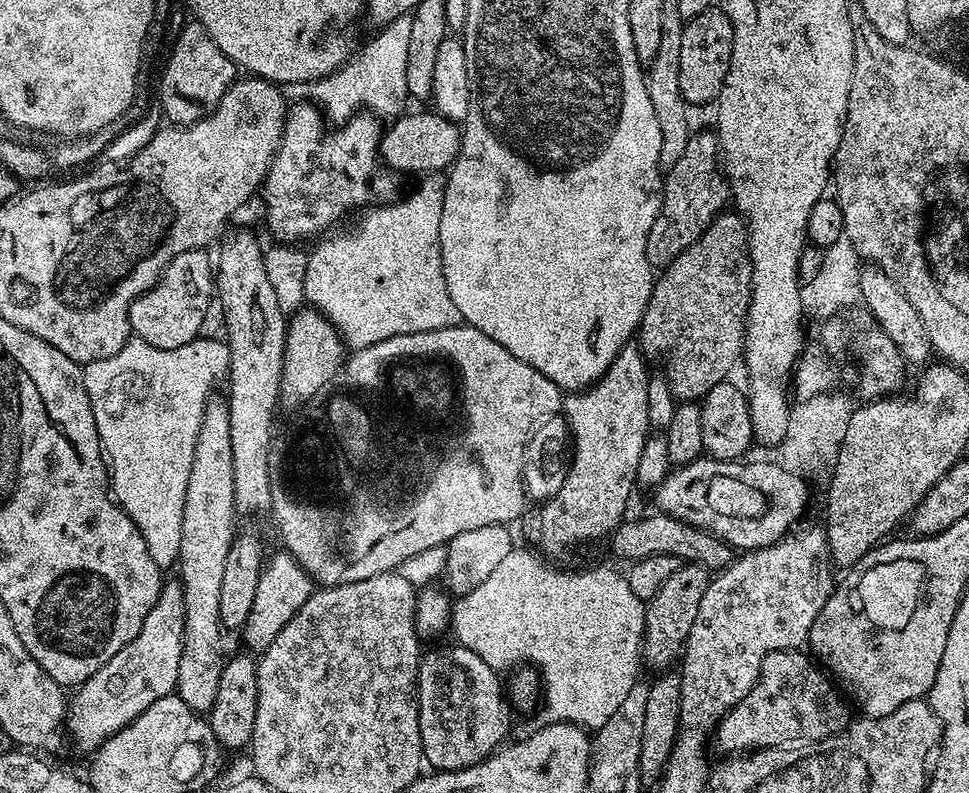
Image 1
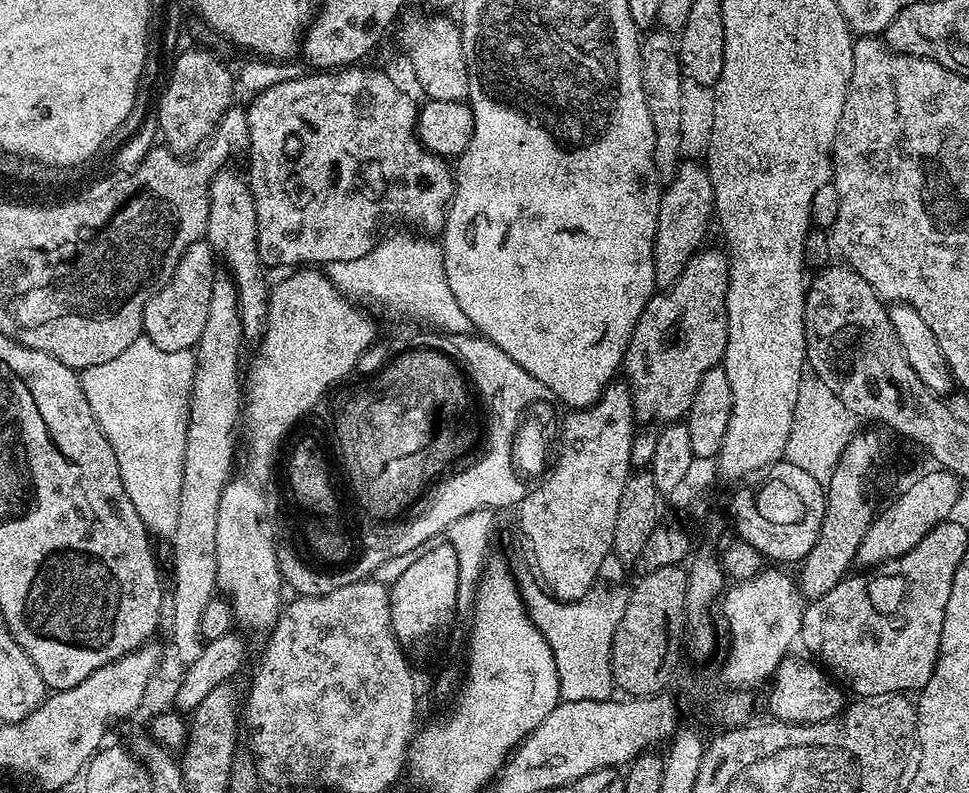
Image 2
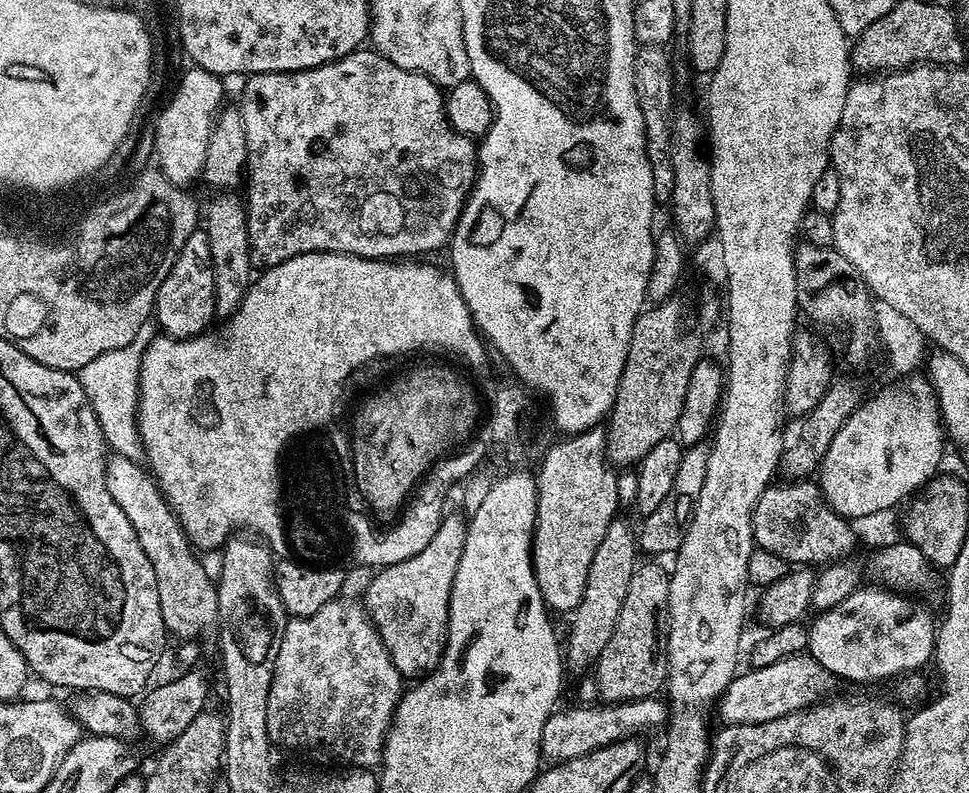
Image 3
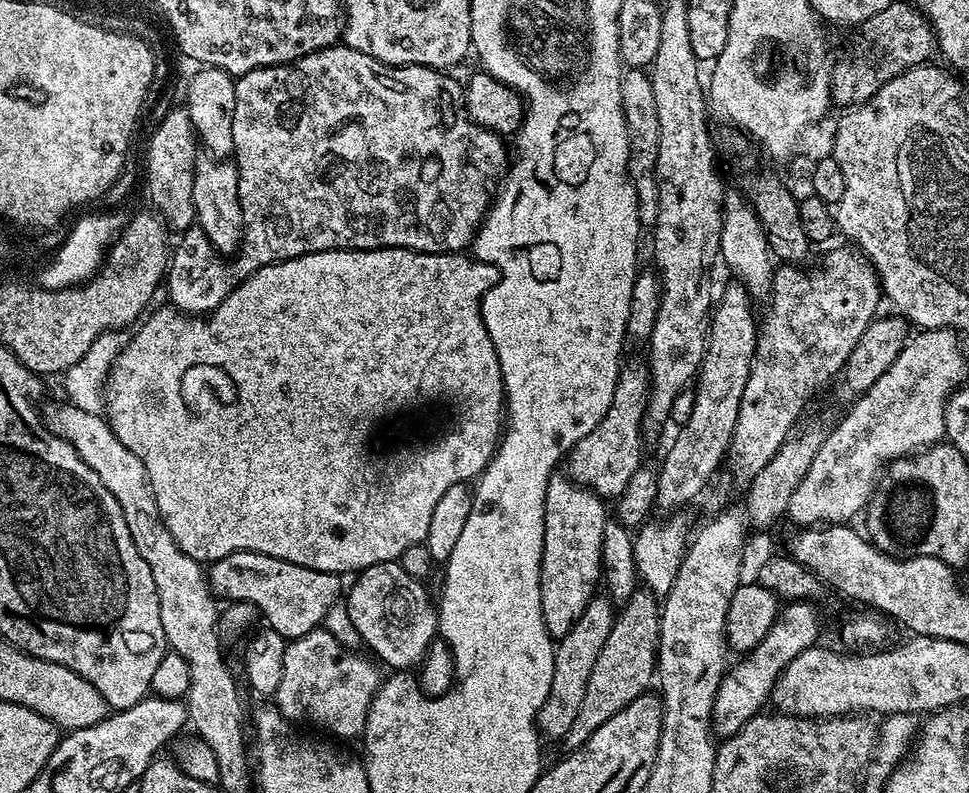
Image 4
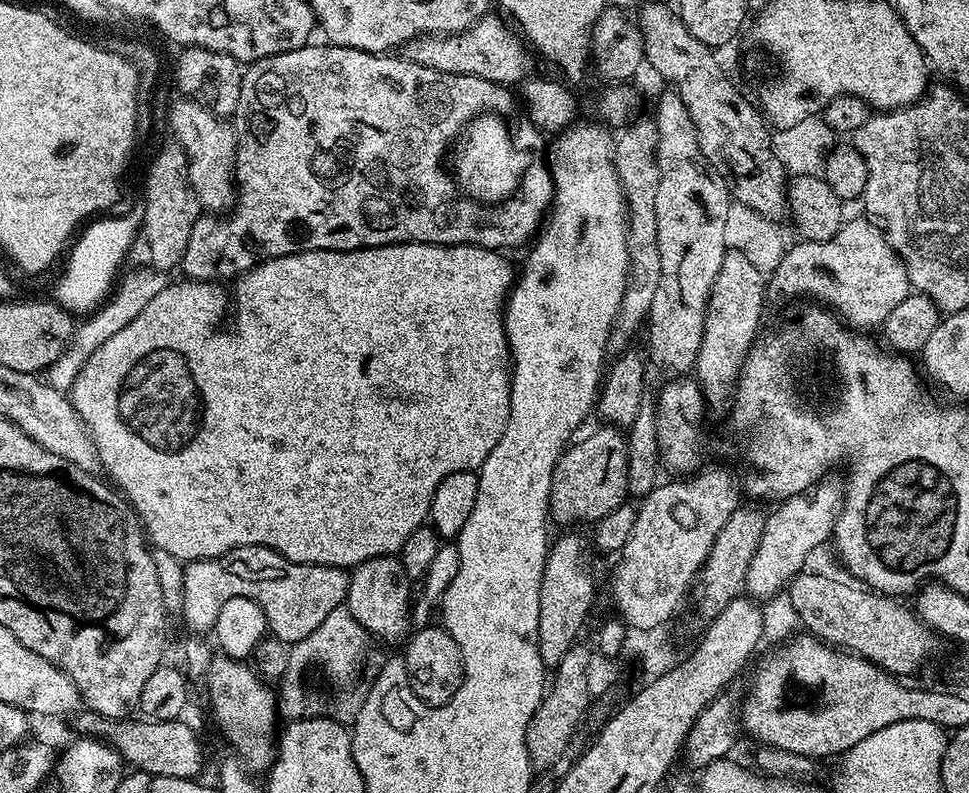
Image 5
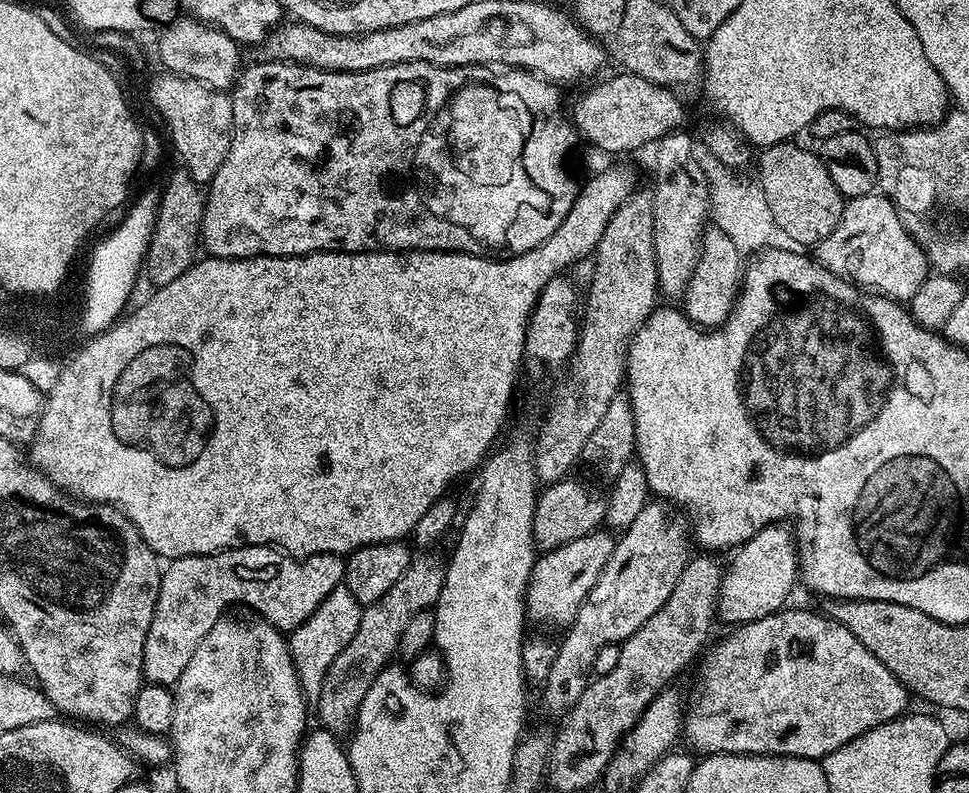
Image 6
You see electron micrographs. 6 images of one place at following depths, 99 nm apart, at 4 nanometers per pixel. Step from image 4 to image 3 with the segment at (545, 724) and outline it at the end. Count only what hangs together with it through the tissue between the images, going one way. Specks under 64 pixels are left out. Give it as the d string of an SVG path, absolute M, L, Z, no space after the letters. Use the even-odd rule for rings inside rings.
M617 518L610 522L606 538L598 545L594 562L590 562L590 574L586 574L586 590L582 590L582 602L578 602L576 611L571 613L572 625L568 628L566 640L566 664L569 669L591 669L597 658L606 650L610 634L614 634L614 625L618 614L622 614L622 601L626 598L626 589L630 587L630 578L638 563L638 532L628 520Z

